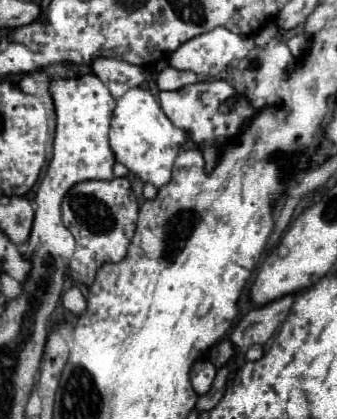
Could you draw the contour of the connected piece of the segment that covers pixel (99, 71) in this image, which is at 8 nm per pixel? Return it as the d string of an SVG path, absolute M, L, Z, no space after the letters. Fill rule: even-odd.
M97 58L93 62L93 72L109 88L115 100L119 100L119 96L123 96L127 90L141 86L147 78L145 68L115 58Z

